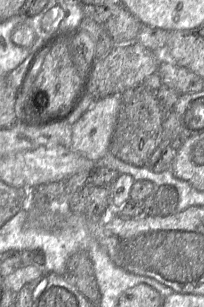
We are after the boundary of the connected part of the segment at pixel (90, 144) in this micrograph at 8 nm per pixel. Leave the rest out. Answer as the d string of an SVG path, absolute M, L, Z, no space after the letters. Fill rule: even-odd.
M121 95L97 99L73 125L70 149L92 161L104 157L116 127Z

